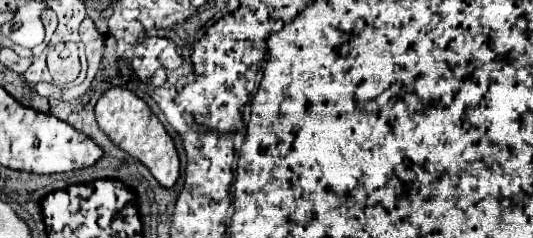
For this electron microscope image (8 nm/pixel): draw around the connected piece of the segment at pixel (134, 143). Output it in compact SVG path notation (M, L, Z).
M124 87L108 89L96 103L96 121L98 121L100 129L112 139L112 143L116 143L130 157L144 163L162 187L170 189L178 181L180 161L178 161L174 141L166 133L166 129L158 121L158 117L150 111L150 107L142 99L138 99L134 93L130 93Z

